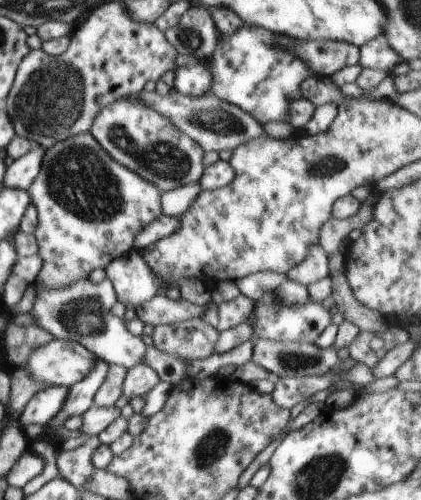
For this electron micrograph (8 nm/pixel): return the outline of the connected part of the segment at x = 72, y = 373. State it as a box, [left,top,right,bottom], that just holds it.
[19,339,97,388]

